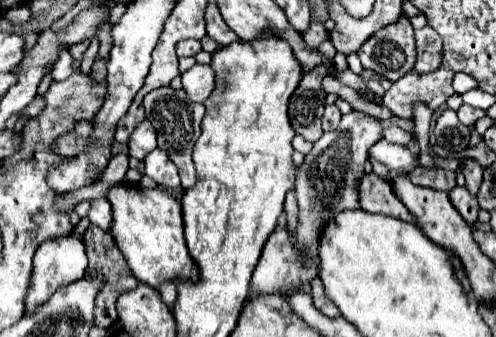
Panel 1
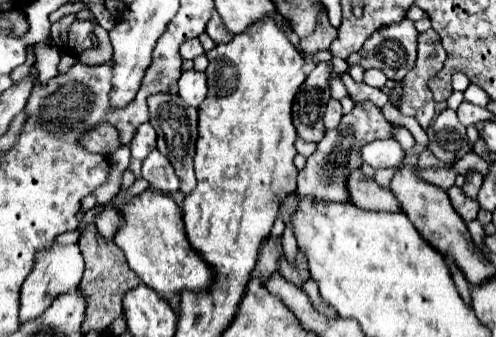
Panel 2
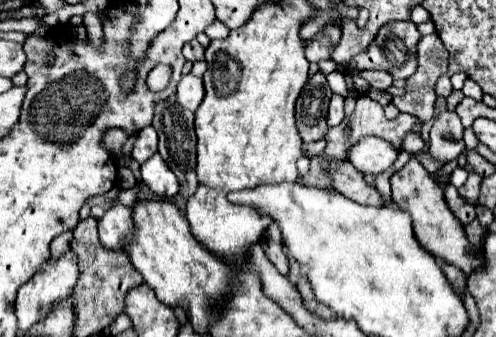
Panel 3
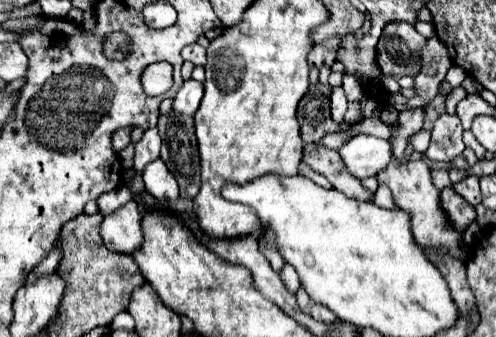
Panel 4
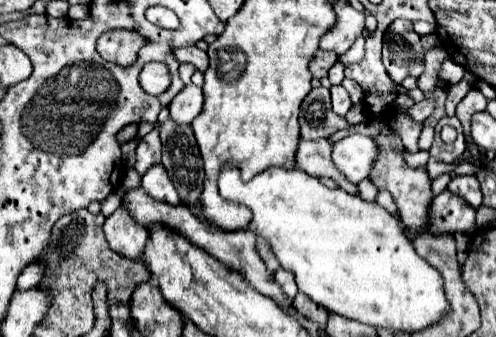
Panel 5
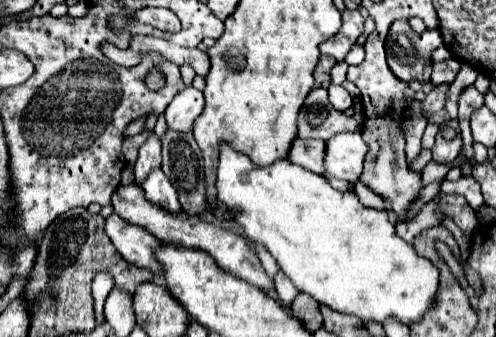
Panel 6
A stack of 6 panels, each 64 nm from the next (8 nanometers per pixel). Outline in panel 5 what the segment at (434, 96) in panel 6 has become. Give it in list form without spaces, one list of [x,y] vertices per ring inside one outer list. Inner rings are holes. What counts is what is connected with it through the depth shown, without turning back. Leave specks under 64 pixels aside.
[[[422,100],[418,104],[414,104],[412,108],[408,108],[408,118],[412,118],[416,124],[422,124],[434,110],[434,102],[432,100]]]

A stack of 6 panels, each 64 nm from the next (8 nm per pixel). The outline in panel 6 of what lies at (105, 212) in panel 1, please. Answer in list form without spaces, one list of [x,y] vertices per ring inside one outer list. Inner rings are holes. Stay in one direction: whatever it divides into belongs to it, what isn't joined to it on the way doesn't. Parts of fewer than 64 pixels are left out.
[[[110,214],[106,218],[106,234],[124,260],[136,266],[150,268],[154,274],[162,276],[162,268],[154,258],[154,248],[160,244],[156,236],[136,224],[130,224],[118,214]]]

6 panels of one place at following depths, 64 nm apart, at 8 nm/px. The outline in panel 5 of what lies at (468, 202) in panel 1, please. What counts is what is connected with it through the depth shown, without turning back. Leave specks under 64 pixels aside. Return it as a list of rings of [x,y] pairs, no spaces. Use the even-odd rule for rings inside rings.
[[[448,190],[434,198],[430,211],[428,231],[434,234],[468,232],[476,224],[476,210]]]

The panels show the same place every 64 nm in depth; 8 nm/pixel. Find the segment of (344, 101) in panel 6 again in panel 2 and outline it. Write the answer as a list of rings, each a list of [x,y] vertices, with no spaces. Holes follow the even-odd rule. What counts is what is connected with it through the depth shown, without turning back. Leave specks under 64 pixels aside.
[[[330,100],[326,104],[326,114],[324,114],[324,128],[326,130],[334,130],[340,124],[342,118],[342,106],[338,100]]]

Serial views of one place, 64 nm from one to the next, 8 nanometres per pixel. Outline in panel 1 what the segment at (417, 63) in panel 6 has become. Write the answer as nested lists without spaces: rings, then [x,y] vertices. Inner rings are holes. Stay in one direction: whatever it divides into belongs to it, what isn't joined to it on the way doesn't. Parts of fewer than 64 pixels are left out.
[[[400,16],[398,22],[376,32],[358,50],[362,66],[388,78],[390,82],[400,80],[414,68],[416,62],[412,32],[408,16]]]

